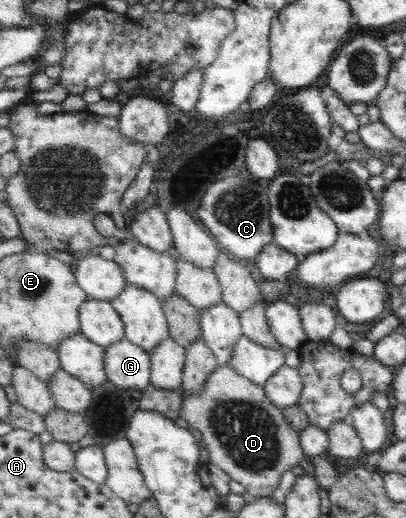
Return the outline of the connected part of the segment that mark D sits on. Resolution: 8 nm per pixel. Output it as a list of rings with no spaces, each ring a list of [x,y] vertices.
[[[217,364],[204,382],[200,393],[189,394],[183,386],[180,391],[184,395],[180,417],[187,422],[187,428],[194,431],[205,444],[208,462],[225,472],[230,480],[239,483],[245,491],[244,495],[252,499],[269,497],[276,491],[281,473],[290,470],[302,460],[303,452],[298,441],[298,432],[283,418],[281,409],[265,396],[262,387],[249,381],[244,375],[237,374],[229,365]]]

